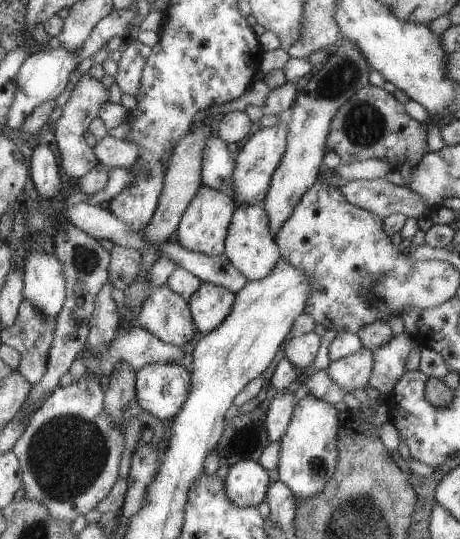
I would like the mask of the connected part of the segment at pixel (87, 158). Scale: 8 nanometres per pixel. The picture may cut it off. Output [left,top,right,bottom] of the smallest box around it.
[53,71,109,180]

